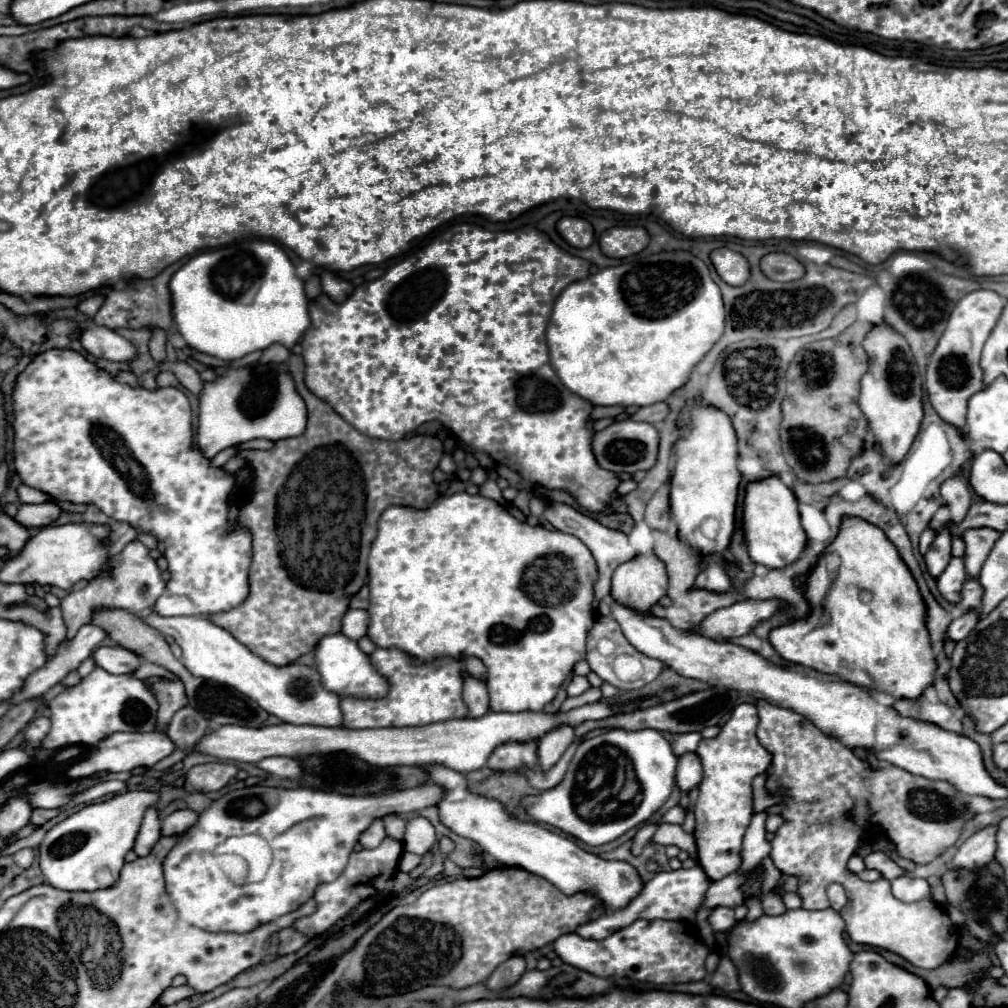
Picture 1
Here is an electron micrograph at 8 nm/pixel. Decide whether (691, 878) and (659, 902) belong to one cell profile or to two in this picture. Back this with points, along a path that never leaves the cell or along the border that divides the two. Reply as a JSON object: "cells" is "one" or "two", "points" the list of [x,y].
{"cells":"one","points":[[688,885],[665,893]]}

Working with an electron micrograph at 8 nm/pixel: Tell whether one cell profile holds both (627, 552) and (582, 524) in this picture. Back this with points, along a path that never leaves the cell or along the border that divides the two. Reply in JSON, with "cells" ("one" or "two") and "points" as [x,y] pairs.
{"cells":"one","points":[[597,543],[586,525]]}

